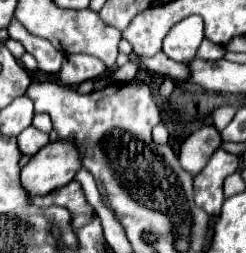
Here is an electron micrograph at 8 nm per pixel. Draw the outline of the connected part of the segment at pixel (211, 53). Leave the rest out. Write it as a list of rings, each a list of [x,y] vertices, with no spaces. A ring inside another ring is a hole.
[[[204,37],[204,41],[202,41],[202,45],[200,45],[200,49],[198,49],[196,57],[206,59],[206,61],[220,59],[220,57],[224,57],[224,47],[218,47],[218,43],[212,43],[210,39],[206,39],[206,37]]]

